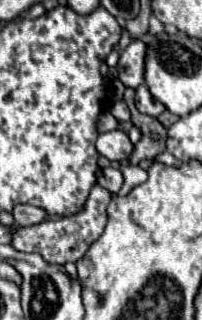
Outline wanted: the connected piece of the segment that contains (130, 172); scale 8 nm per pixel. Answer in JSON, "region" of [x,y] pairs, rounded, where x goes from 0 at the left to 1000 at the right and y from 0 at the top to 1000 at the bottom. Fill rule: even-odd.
{"region":[[[619,516],[619,522],[599,522],[599,534],[619,547],[619,572],[609,572],[589,609],[619,609],[629,597],[649,597],[649,584],[668,584],[678,572],[708,572],[728,559],[728,541],[678,516]]]}

